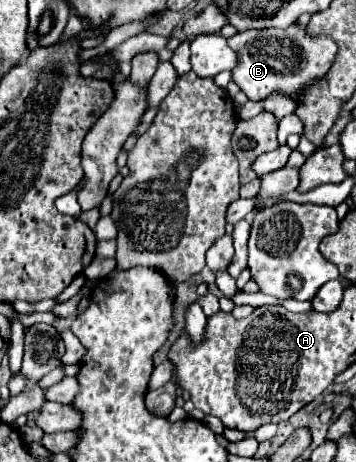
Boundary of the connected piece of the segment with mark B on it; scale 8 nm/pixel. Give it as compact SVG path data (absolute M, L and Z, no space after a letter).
M298 20L286 28L270 30L246 30L228 38L228 46L238 54L238 66L232 72L232 80L250 100L268 98L274 92L288 94L296 102L302 102L302 94L320 78L324 78L336 58L338 46L330 36L308 34L306 26L300 26Z

